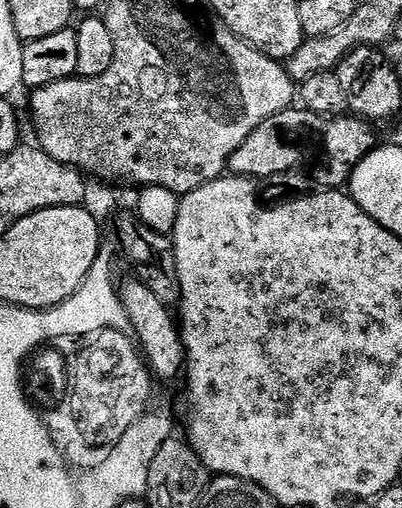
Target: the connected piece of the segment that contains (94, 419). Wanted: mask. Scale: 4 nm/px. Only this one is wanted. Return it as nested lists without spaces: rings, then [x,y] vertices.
[[[101,330],[86,343],[87,347],[74,359],[79,369],[79,414],[83,414],[85,428],[104,439],[115,439],[126,432],[142,414],[148,413],[151,402],[153,375],[136,343],[124,331]]]

